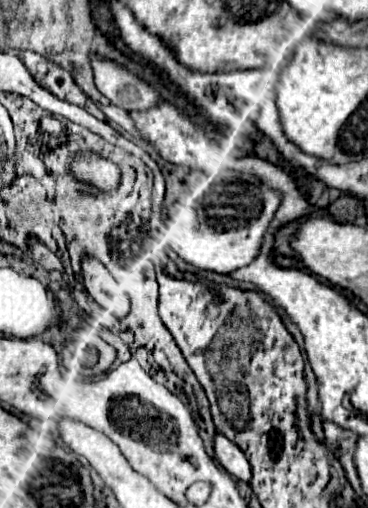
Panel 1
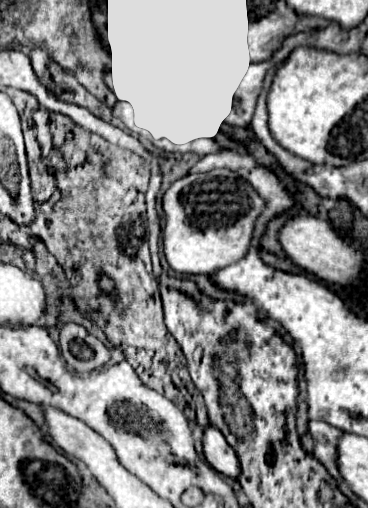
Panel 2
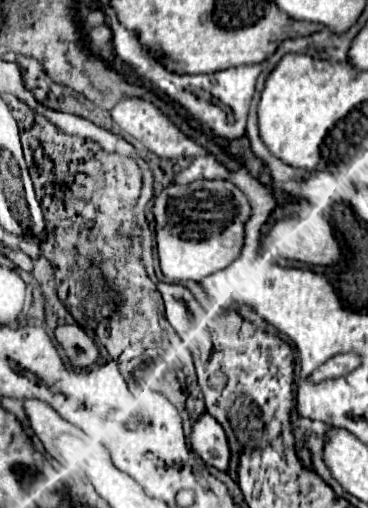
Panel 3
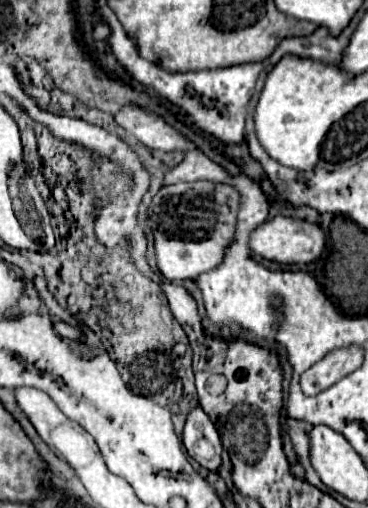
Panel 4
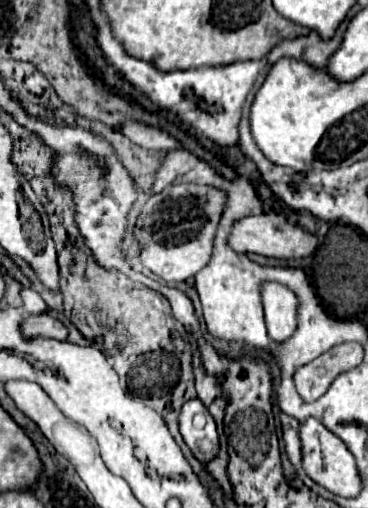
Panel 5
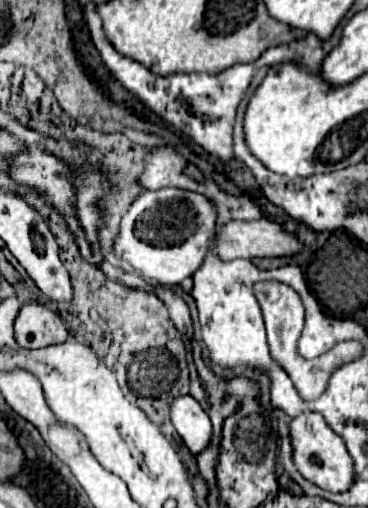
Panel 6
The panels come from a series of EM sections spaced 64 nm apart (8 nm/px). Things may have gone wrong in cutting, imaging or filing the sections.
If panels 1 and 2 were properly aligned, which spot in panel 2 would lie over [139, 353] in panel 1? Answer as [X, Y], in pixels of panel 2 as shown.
[138, 359]

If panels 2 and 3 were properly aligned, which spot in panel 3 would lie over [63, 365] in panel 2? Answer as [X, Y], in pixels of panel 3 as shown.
[59, 369]

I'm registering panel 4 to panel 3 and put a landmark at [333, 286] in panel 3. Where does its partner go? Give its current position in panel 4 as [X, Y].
[330, 289]

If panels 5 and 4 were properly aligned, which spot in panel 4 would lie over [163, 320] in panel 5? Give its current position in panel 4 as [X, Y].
[161, 318]

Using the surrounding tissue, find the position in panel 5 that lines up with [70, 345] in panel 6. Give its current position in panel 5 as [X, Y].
[69, 346]

